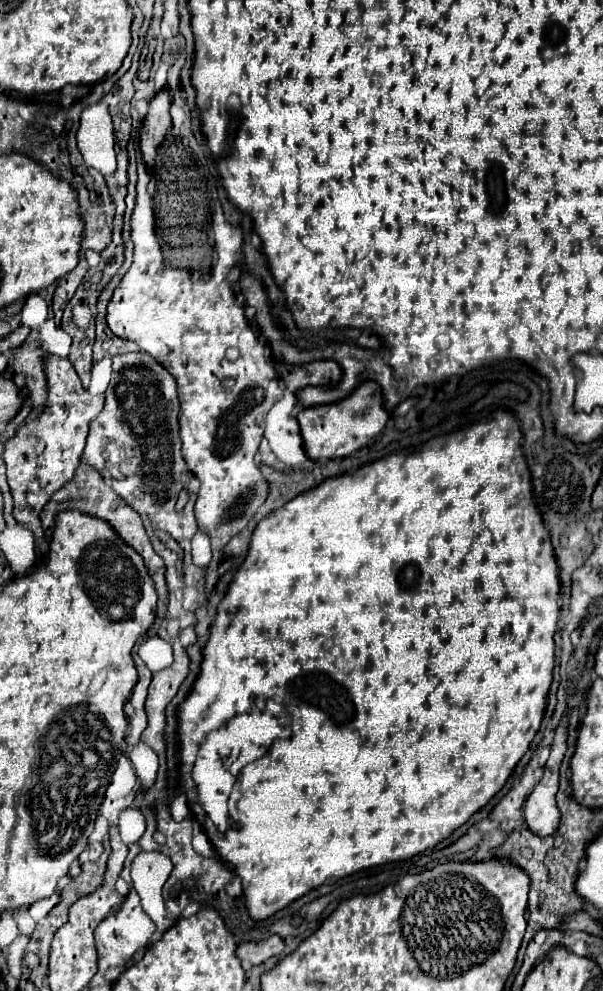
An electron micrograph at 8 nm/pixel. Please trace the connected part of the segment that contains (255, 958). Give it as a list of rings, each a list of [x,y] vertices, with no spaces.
[[[272,935],[266,941],[260,941],[260,943],[254,943],[254,941],[240,943],[238,949],[236,949],[236,955],[238,955],[240,961],[250,961],[252,965],[260,965],[266,959],[280,955],[282,949],[284,949],[284,941],[278,935]]]

